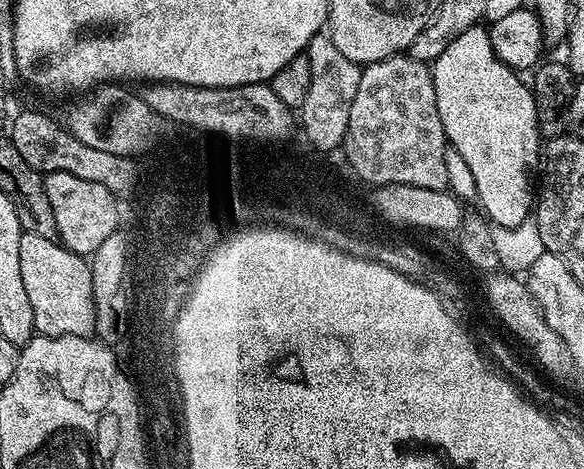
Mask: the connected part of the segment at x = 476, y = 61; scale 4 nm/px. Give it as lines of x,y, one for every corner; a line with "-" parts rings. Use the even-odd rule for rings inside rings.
480,24
472,25
467,31
463,31
463,35
459,35
455,39
451,39
451,43
447,43
447,51
443,51
443,55
439,55
431,63
433,71
433,82
435,83
435,103
439,107
439,119
443,123
443,131
445,132
445,140
460,155
463,155
464,162
467,163
468,169
475,177
475,191
477,192
476,204
481,204
485,211
484,216
488,218
494,226
503,228
513,228
516,225
530,220
531,210
535,205
535,173
533,177
533,168
538,168
539,154
543,149
543,138
539,130
537,130
537,112
535,111
535,99
533,98
533,90
528,84
525,85
520,81
518,70
508,66
496,57
495,51
492,49
491,39
489,38
488,28
482,27

